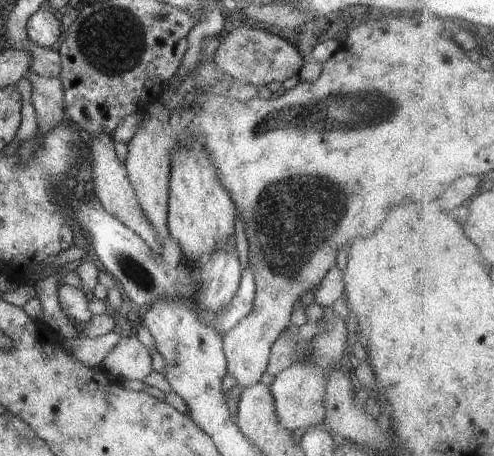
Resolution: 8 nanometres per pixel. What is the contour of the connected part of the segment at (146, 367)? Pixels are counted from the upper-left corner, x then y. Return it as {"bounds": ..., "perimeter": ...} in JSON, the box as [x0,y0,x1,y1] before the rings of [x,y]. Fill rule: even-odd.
{"bounds":[99,334,151,380],"perimeter":[[[135,334],[122,337],[116,346],[107,352],[99,365],[111,377],[141,380],[151,369],[149,352],[139,343]]]}

